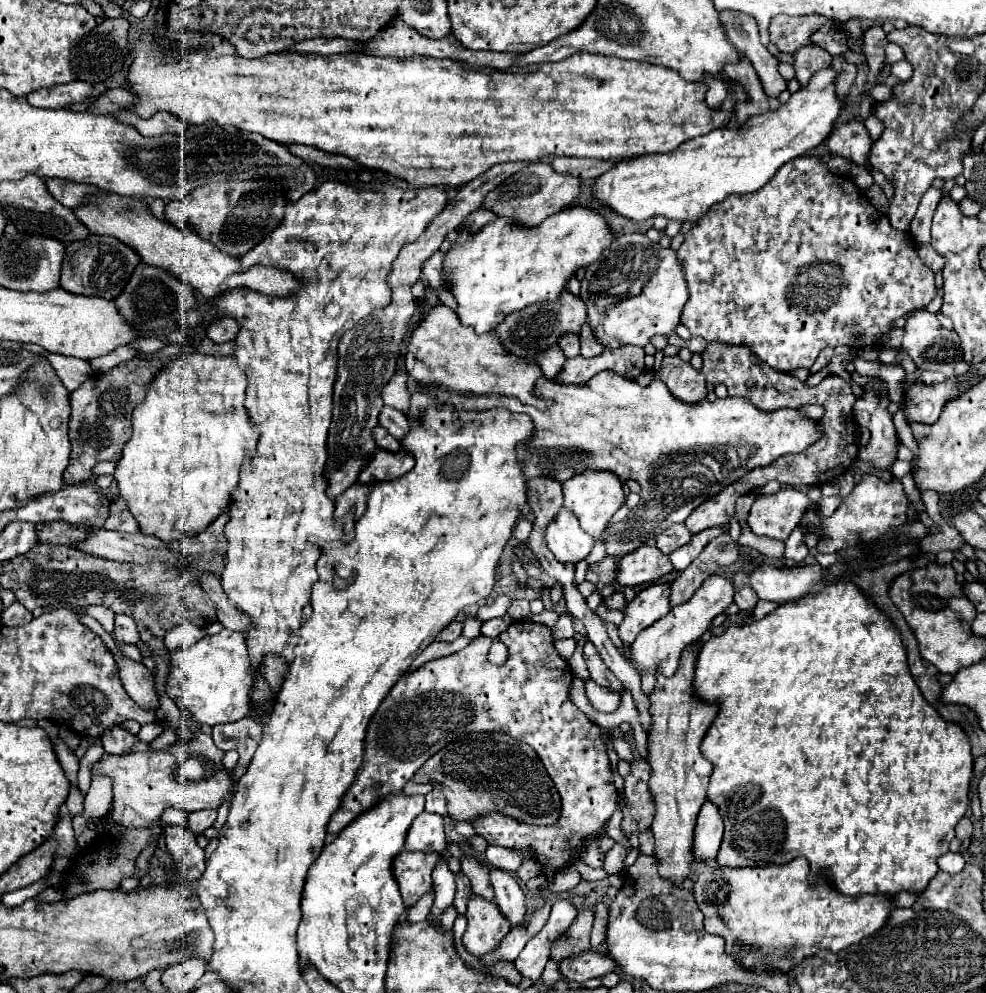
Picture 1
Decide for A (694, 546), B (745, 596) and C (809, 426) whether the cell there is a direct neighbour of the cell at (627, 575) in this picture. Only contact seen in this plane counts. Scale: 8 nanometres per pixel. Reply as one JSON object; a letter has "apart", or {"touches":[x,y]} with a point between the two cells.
{"A":{"touches":[670,562]},"B":"apart","C":{"touches":[631,551]}}

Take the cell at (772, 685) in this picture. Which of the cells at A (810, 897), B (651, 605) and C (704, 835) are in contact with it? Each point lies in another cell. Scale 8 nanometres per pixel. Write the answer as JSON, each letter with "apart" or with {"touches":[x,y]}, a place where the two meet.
{"A":{"touches":[775,864]},"B":"apart","C":{"touches":[723,823]}}

